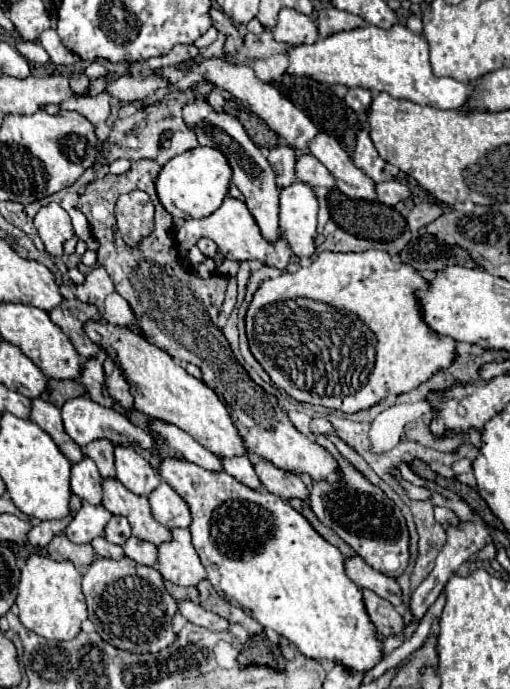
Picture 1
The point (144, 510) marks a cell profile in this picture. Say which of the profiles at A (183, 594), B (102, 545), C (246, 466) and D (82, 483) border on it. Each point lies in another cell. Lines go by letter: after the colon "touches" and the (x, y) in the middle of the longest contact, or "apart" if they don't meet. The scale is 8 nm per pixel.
A: apart
B: apart
C: apart
D: touches (102, 491)

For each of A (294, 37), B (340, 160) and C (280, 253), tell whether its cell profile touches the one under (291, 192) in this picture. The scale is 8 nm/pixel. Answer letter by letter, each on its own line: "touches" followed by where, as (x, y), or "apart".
A: apart
B: apart
C: touches (287, 244)

